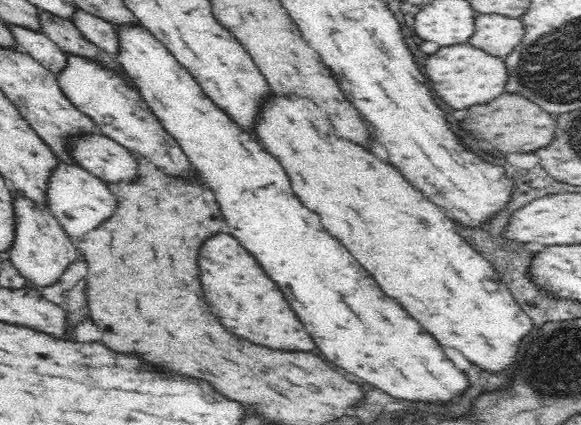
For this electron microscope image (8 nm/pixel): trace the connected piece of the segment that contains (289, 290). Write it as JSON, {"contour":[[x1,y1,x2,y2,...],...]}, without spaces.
{"contour":[[119,26,120,49,114,55,123,70,133,79,137,91,153,114,160,120,163,128,179,143,183,152,189,156,197,172,209,182,215,198,219,198,221,214,231,230,253,230,253,232,231,232,237,236,241,246,245,246,277,282,285,300,301,320,305,332,311,336,319,352,343,368,345,372,365,380,367,384,387,392,390,397,409,401,425,402,437,406,447,406,456,402,469,388,468,376,459,372,451,360,447,360,443,348,433,340,433,336,423,330,423,326,413,320,401,306,375,286,375,280,359,266,359,262,343,248,343,244,327,234,321,226,317,214,301,206,291,190,289,178,281,164,271,158,265,150,257,146,251,134,245,134,229,122,227,115,218,109,202,92,186,68,143,26]]}

